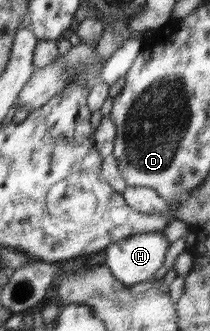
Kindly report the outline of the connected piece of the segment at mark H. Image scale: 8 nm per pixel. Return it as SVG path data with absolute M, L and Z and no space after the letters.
M160 230L138 233L110 244L105 253L105 265L110 268L110 272L112 272L115 279L130 287L154 279L156 271L164 265L168 247L170 247L170 242L166 240L166 234L160 232Z

